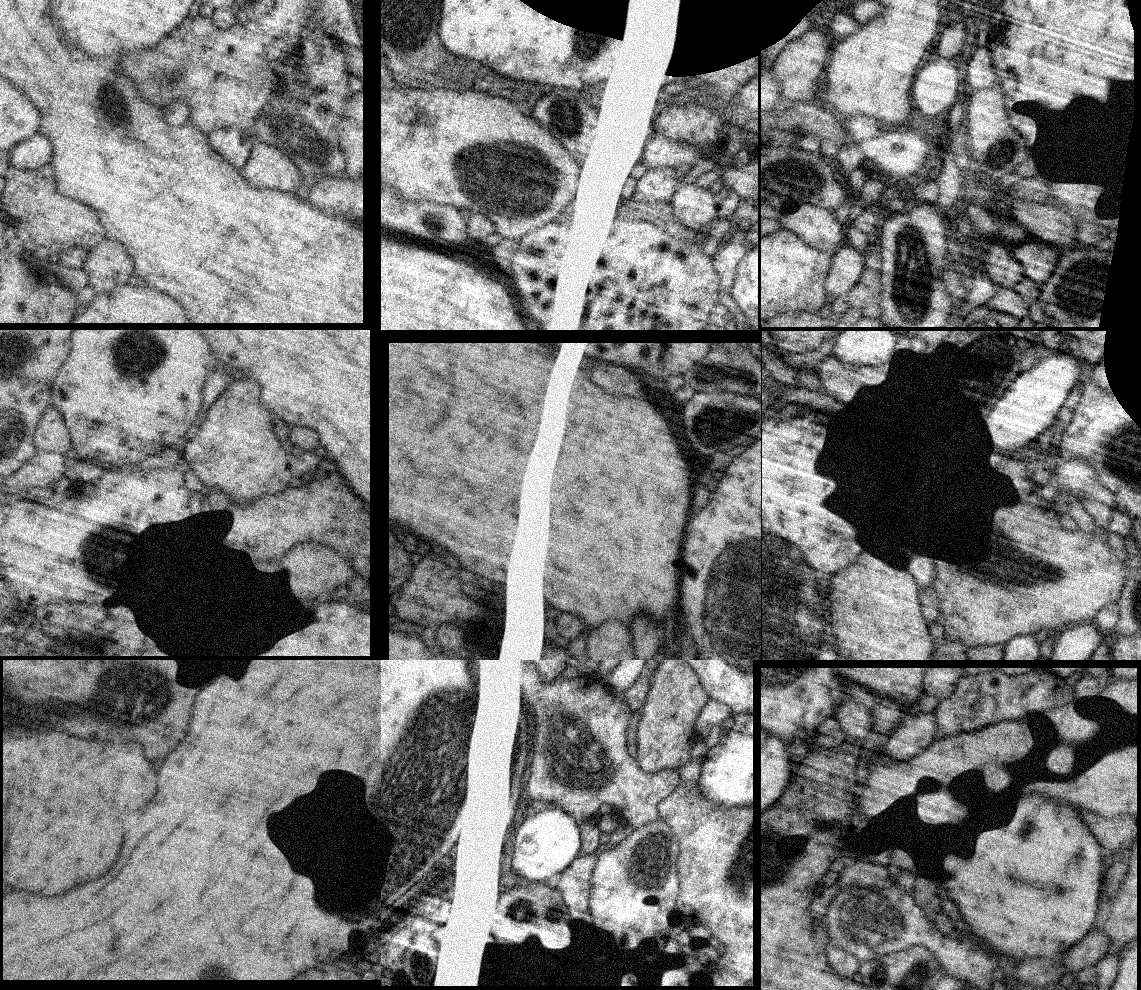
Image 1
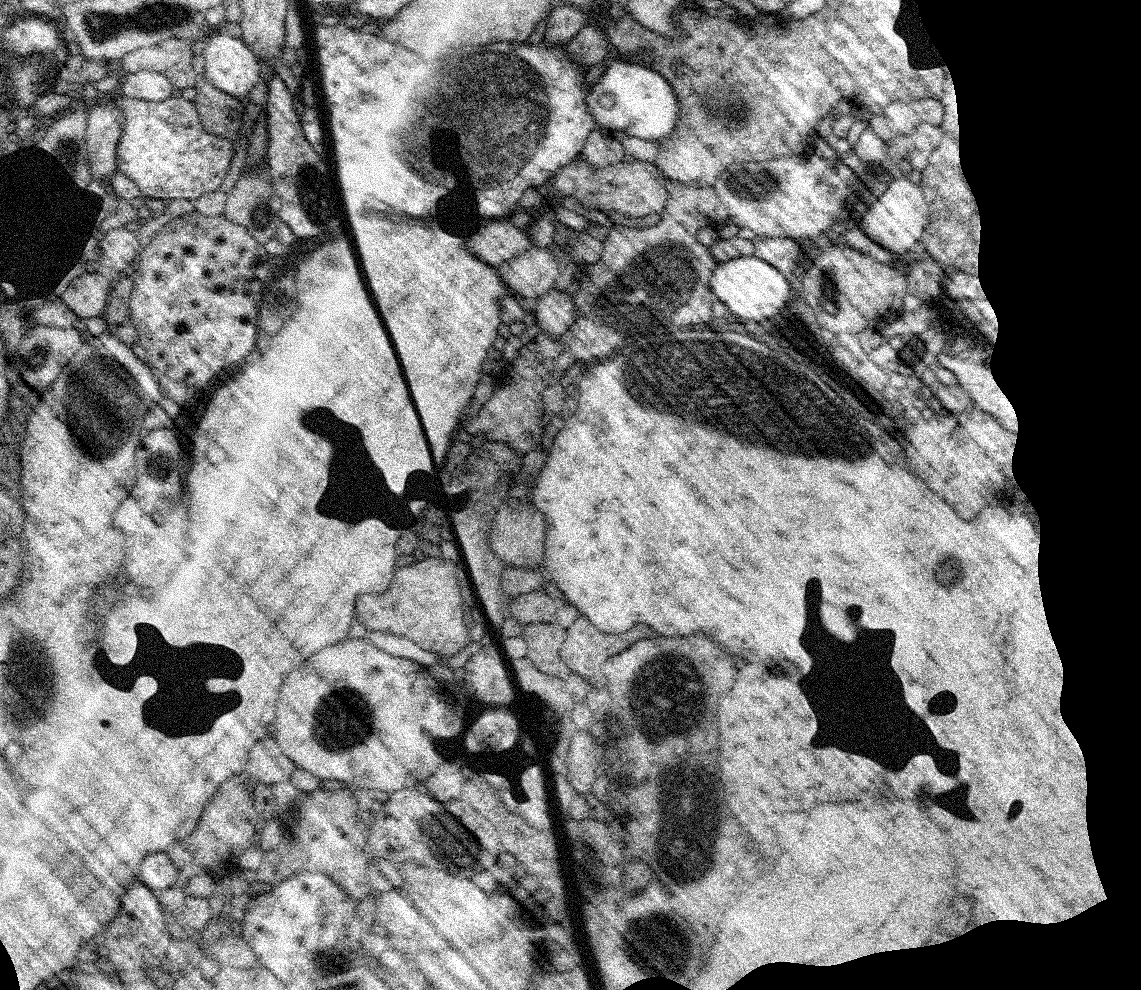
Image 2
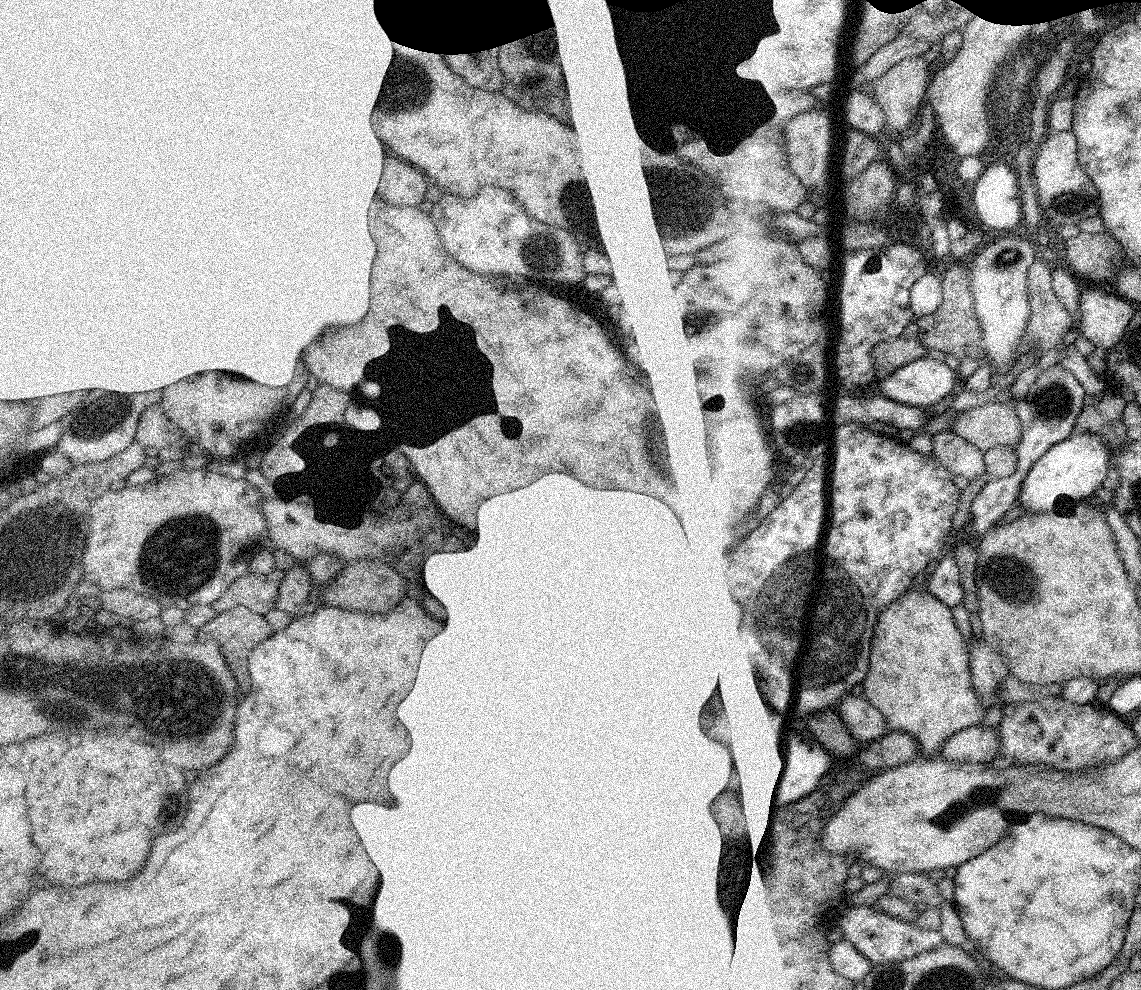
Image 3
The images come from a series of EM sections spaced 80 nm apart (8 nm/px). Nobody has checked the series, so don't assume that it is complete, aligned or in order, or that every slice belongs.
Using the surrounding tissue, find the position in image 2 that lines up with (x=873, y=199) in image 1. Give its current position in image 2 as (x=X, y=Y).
(x=74, y=74)

